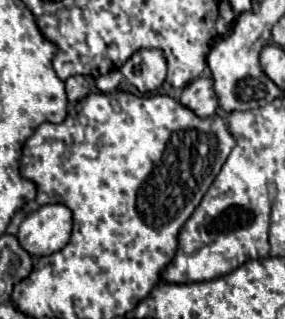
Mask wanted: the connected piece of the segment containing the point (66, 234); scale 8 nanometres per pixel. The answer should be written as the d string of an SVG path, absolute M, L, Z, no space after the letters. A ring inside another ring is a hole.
M46 204L28 214L20 224L18 240L32 256L62 250L72 234L72 210L64 204Z

